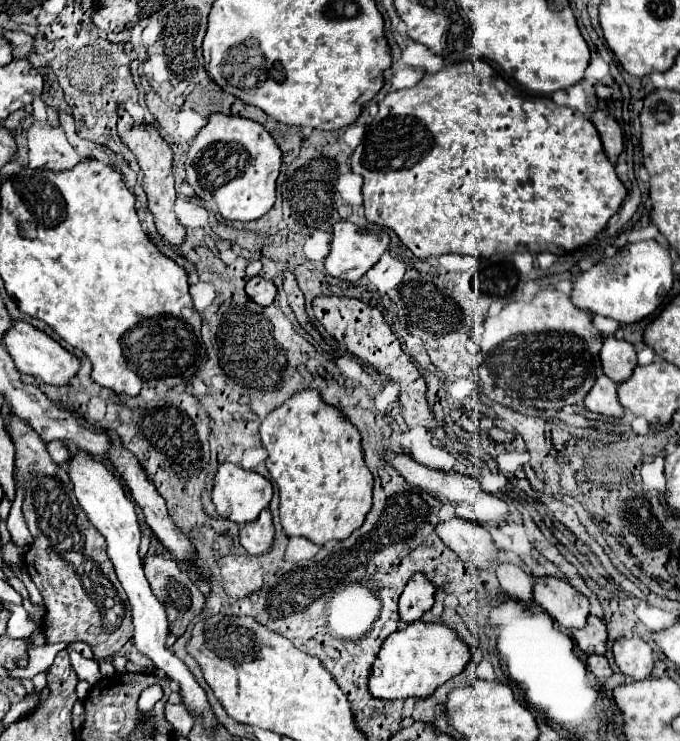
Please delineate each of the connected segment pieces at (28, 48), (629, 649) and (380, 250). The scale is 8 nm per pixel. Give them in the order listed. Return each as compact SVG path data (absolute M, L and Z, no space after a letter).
M21 31L5 33L7 41L13 45L13 57L15 59L29 59L29 53L33 51L33 37Z
M639 635L619 637L613 643L613 657L621 673L633 677L635 681L649 677L655 665L653 647Z
M339 221L337 225L333 225L333 241L331 241L331 251L325 259L325 271L345 281L357 281L381 259L381 255L387 251L387 245L389 245L389 235L385 229L365 231L349 221Z

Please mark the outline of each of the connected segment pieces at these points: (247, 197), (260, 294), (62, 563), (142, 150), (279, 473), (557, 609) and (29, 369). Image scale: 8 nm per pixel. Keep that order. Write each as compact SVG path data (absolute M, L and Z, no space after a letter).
M213 113L187 153L187 181L201 199L217 203L223 219L253 221L275 205L275 181L281 169L281 149L255 121Z
M261 275L251 277L251 279L247 281L245 291L247 291L247 295L249 295L255 303L259 303L259 305L271 305L273 299L275 299L275 295L277 295L275 283L263 279Z
M15 413L5 415L3 421L5 421L5 431L15 445L13 477L15 477L15 483L25 489L23 515L25 515L27 527L33 535L33 545L29 547L29 551L25 551L23 561L25 561L25 567L29 569L31 581L37 585L37 589L45 601L45 607L47 607L45 625L43 625L47 643L53 645L53 643L61 643L61 641L63 643L85 641L93 649L95 659L99 659L99 661L111 659L133 637L133 623L131 623L129 601L127 601L125 591L123 591L121 583L117 581L115 569L107 557L105 539L89 523L83 509L77 505L67 469L51 461L41 437L37 437L37 433L33 433L33 429L29 429L29 425L21 423Z
M117 107L119 111L119 123L117 123L117 131L121 141L127 143L127 147L135 153L139 167L143 171L143 189L149 201L149 211L155 217L155 227L159 231L159 235L163 239L167 239L171 245L181 245L185 239L185 227L177 221L175 211L173 211L173 203L175 203L175 175L173 175L173 153L169 143L159 135L159 131L155 129L155 125L137 125L135 119L125 111L125 107Z
M303 389L285 401L285 405L277 407L265 421L261 423L261 443L269 451L267 469L271 479L279 487L279 513L283 531L291 535L303 535L317 545L325 545L327 541L347 539L353 529L357 529L365 515L371 509L371 495L373 495L373 475L365 465L363 449L361 449L361 433L355 425L349 425L345 417L341 417L339 409L333 405L325 405L321 401L321 393L313 389Z
M543 577L533 587L535 603L561 627L561 629L583 629L589 617L589 601L575 591L569 583Z
M15 321L13 323L13 327L3 337L3 345L11 353L11 357L13 357L15 367L17 367L19 373L33 375L35 379L39 379L45 385L55 385L55 387L71 385L71 379L79 373L79 367L81 367L79 359L73 353L65 351L49 335L41 333L39 329L35 329L29 323L23 323L23 321Z

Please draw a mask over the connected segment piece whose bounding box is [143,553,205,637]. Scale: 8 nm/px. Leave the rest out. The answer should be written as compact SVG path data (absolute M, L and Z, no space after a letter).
M161 553L145 555L143 557L143 569L145 569L145 577L147 577L153 593L159 597L159 601L163 605L167 605L169 631L175 637L181 637L185 633L187 625L201 613L201 609L205 605L203 593L197 589L197 585L193 585L193 581L181 571L181 567L173 559L165 559L165 555L161 555Z

